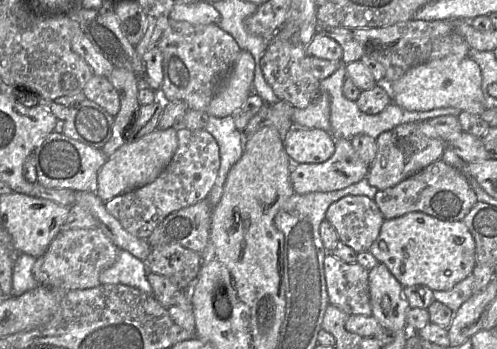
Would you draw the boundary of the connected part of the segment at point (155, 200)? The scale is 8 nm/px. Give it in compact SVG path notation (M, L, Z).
M177 128L178 148L167 167L151 183L118 195L105 202L113 215L131 235L146 240L169 214L207 198L220 167L219 147L204 129Z

